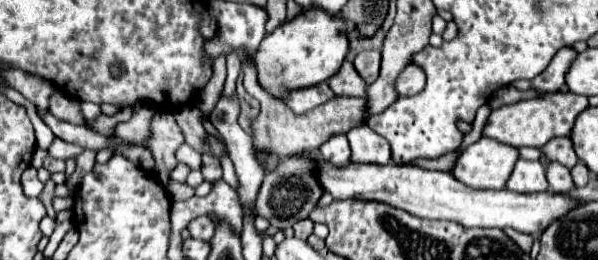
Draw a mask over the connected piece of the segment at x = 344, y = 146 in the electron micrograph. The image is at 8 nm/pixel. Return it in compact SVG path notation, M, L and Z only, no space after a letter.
M332 135L326 143L322 143L320 155L334 165L346 165L350 161L348 139L344 135Z

